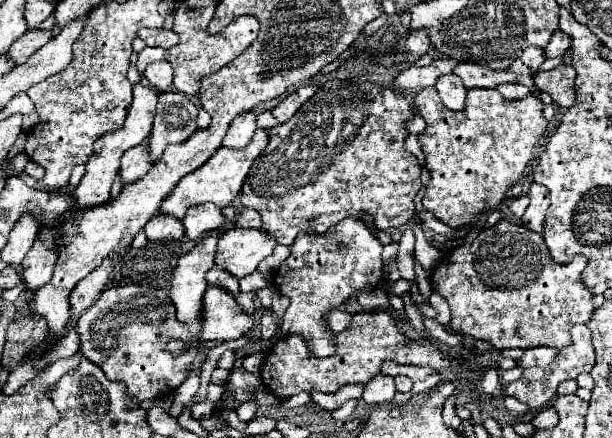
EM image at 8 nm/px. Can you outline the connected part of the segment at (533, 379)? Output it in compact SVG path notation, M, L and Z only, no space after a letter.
M577 324L577 326L573 326L571 334L573 334L573 344L571 346L567 346L565 350L561 350L549 366L523 370L523 376L519 380L515 380L515 382L511 382L511 384L505 386L505 394L513 396L513 398L517 398L517 400L521 400L525 404L529 404L531 408L543 408L543 406L547 406L553 400L553 396L557 392L557 386L561 382L577 378L583 372L591 372L591 368L595 366L595 352L593 352L589 328Z

